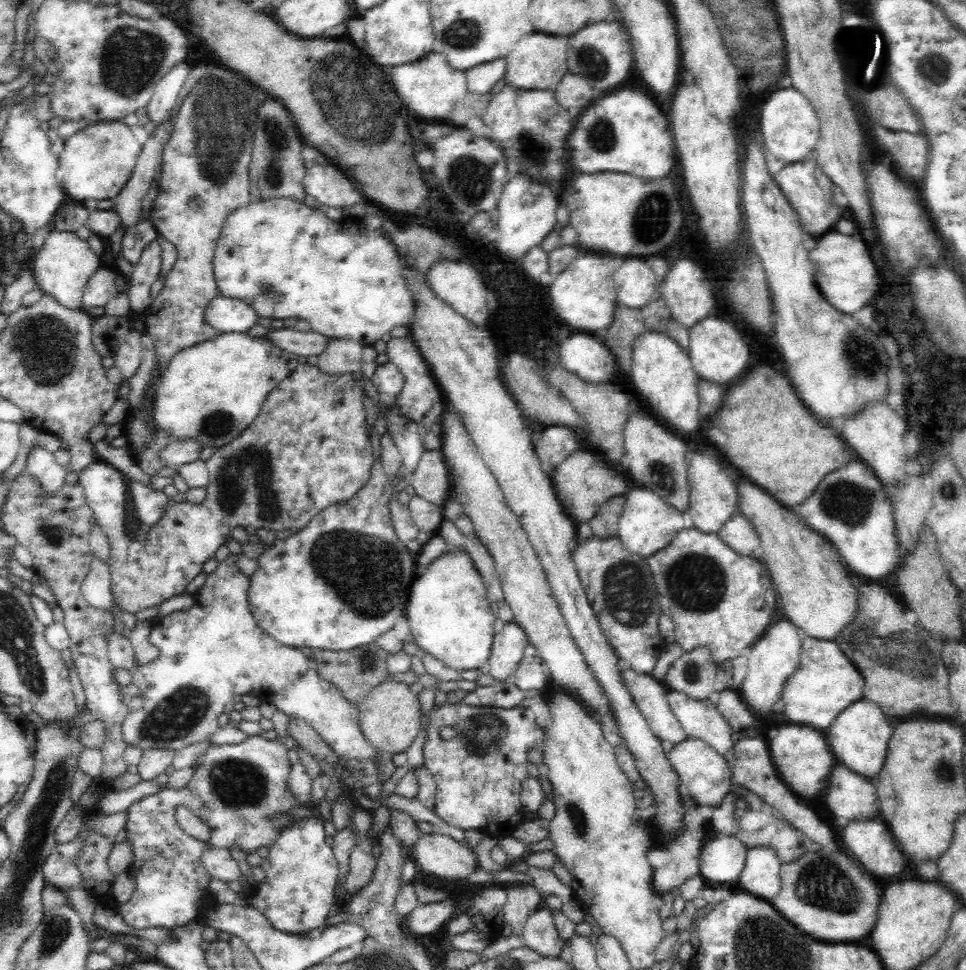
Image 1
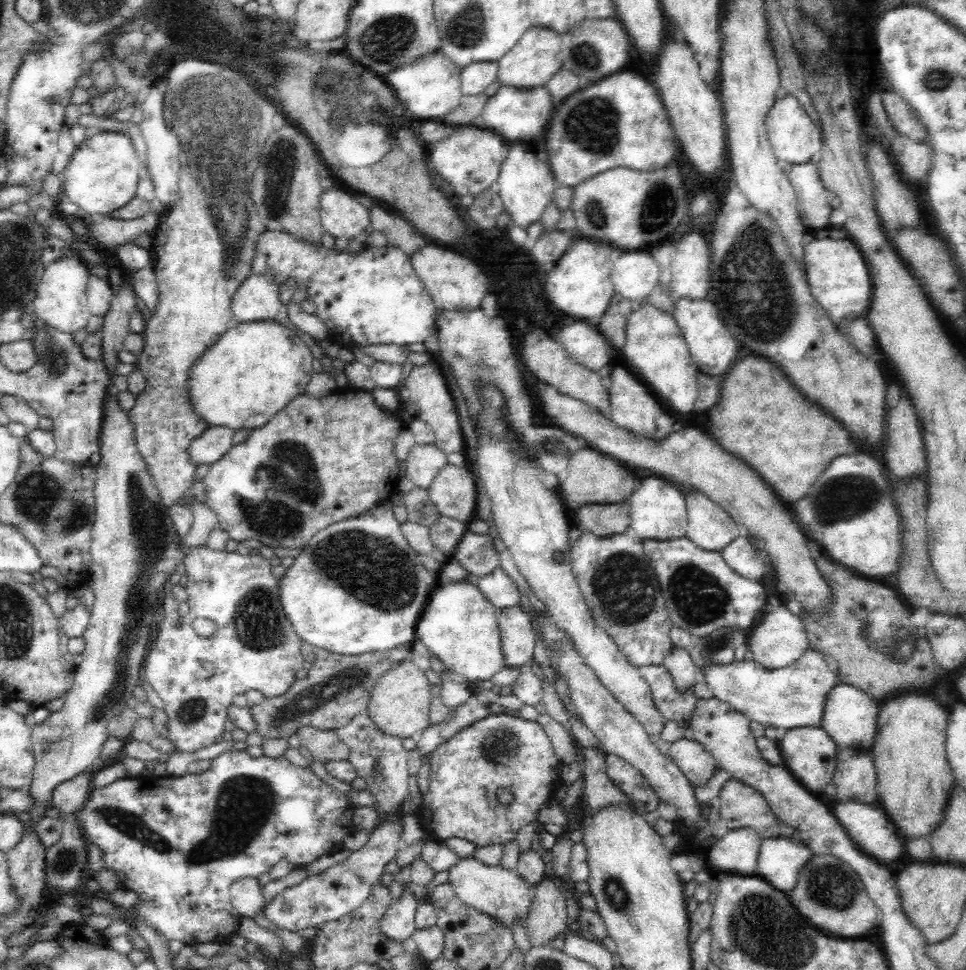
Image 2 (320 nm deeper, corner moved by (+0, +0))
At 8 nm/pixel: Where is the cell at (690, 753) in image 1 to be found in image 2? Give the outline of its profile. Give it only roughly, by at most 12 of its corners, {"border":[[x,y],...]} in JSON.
{"border":[[692,737],[669,744],[670,757],[695,786],[717,762]]}

